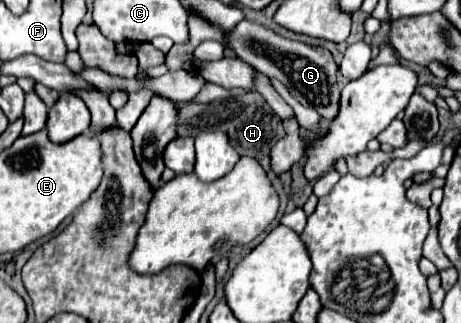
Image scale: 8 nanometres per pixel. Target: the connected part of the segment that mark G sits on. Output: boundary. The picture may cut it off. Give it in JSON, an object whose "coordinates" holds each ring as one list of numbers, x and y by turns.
{"coordinates":[[243,19,235,31,231,31,231,39,227,39,231,47,235,47,235,53,249,63,251,67,263,71,267,77,279,79,289,93,305,107,313,107,321,117,333,119,339,111,339,105,331,105,331,87,333,87,333,75,337,75,337,65,331,57,331,53,323,47,309,47,299,41,289,41,279,35,275,35,271,29,265,29,253,21]]}

